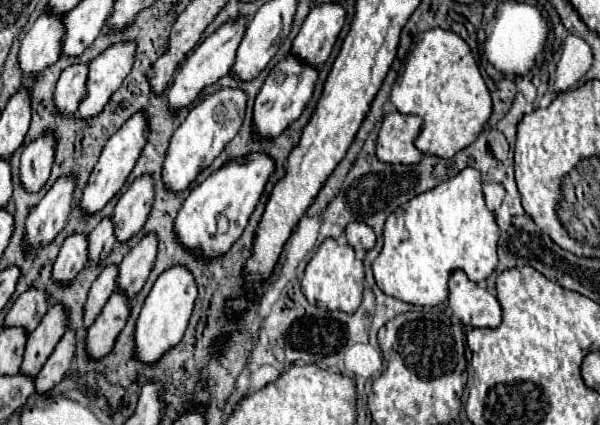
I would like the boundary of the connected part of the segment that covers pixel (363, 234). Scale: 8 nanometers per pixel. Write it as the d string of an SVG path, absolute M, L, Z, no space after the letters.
M353 221L351 225L347 225L345 235L347 235L347 241L355 249L359 259L363 259L363 255L369 249L375 247L375 233L373 233L373 229L369 225L363 225L361 221Z

